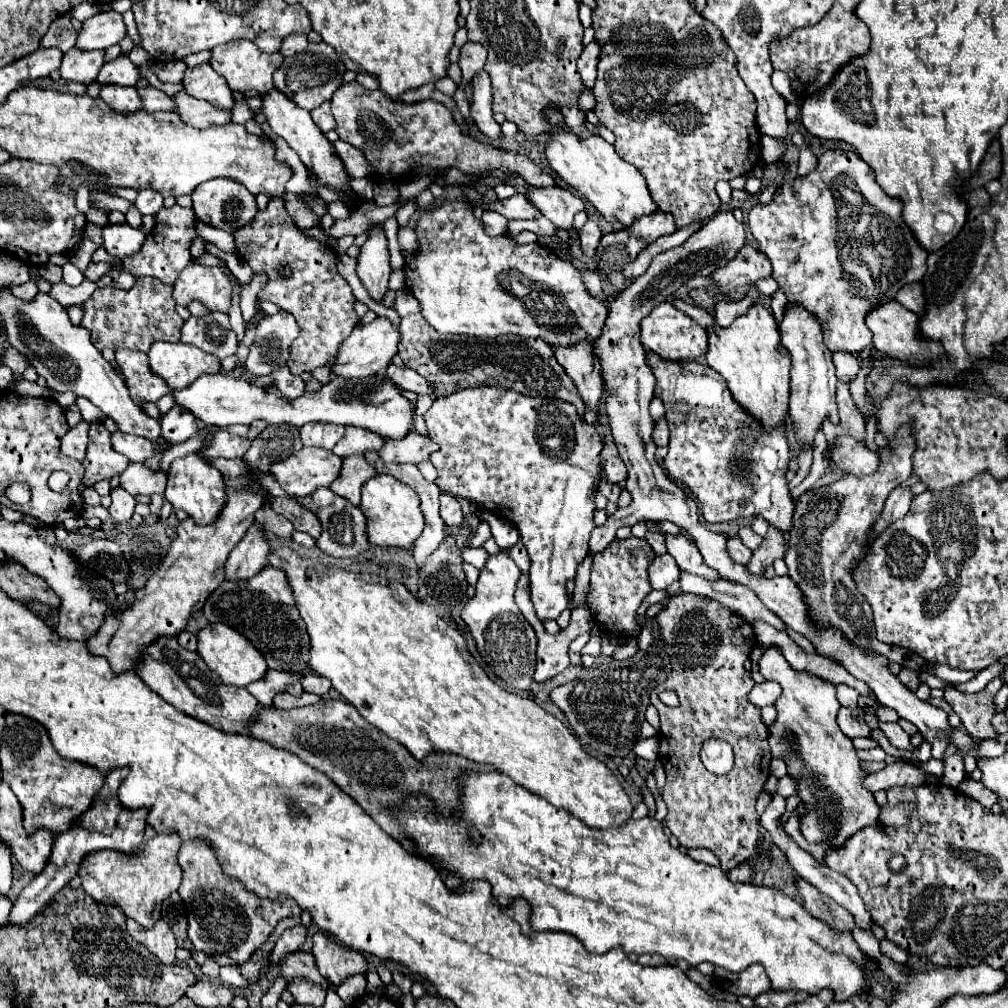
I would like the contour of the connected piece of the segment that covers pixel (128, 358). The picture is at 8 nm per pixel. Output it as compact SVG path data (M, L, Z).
M116 350L116 362L122 368L125 378L128 378L128 390L136 404L142 404L146 400L158 402L158 398L170 392L168 384L164 384L160 376L150 372L148 356L144 352Z

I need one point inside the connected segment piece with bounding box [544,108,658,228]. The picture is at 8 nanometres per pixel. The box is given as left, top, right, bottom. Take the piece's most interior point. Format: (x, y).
(615, 188)

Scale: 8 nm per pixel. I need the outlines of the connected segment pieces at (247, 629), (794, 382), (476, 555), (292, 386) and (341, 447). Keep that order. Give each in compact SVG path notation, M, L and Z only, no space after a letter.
M264 566L250 580L224 580L220 588L208 596L202 612L208 622L222 622L244 634L264 654L268 668L304 674L310 672L306 668L308 632L294 606L294 598L284 572L272 566Z
M786 304L784 320L780 324L780 344L792 358L790 370L790 416L796 428L798 444L810 444L814 448L814 434L822 426L824 418L830 416L832 422L838 422L838 408L836 408L836 370L832 364L832 354L824 348L820 322L808 314L808 310Z
M466 548L462 552L462 558L464 558L464 562L470 562L476 568L482 568L484 562L488 560L488 552L484 548Z
M284 366L276 372L272 372L272 378L274 378L274 386L282 393L286 398L294 399L302 396L305 391L305 382L300 376L294 376L290 374L290 370Z
M346 428L344 438L334 446L338 456L344 456L342 472L332 482L332 490L354 504L360 504L360 488L378 472L366 462L364 454L368 450L380 450L384 446L384 438L368 432L366 428Z

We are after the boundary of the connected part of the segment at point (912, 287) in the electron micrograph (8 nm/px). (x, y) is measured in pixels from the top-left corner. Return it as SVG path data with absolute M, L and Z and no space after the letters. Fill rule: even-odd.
M914 282L908 284L904 288L900 288L900 292L896 294L896 302L900 302L904 308L908 308L914 314L924 312L924 294L922 294L922 284Z

